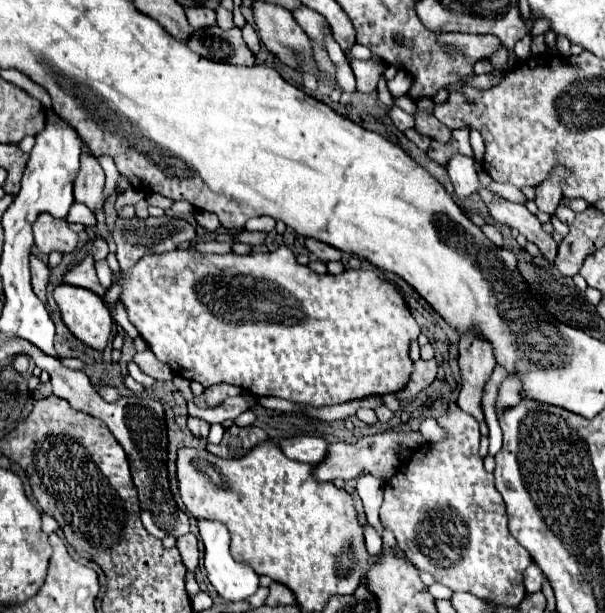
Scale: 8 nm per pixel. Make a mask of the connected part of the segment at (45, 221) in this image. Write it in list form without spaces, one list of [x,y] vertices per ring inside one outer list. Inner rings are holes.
[[[39,214],[33,224],[35,246],[43,254],[61,252],[69,254],[77,248],[77,234],[67,226],[67,220],[51,218],[49,214]]]

